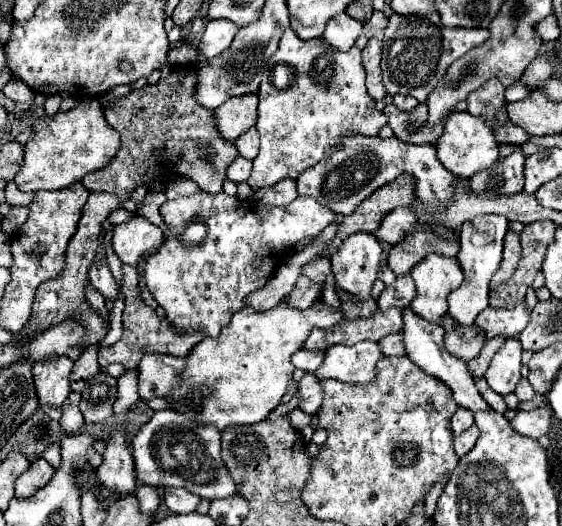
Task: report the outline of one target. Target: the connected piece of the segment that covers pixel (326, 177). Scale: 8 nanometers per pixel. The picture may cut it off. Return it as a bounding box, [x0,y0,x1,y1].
[297,136,459,240]

